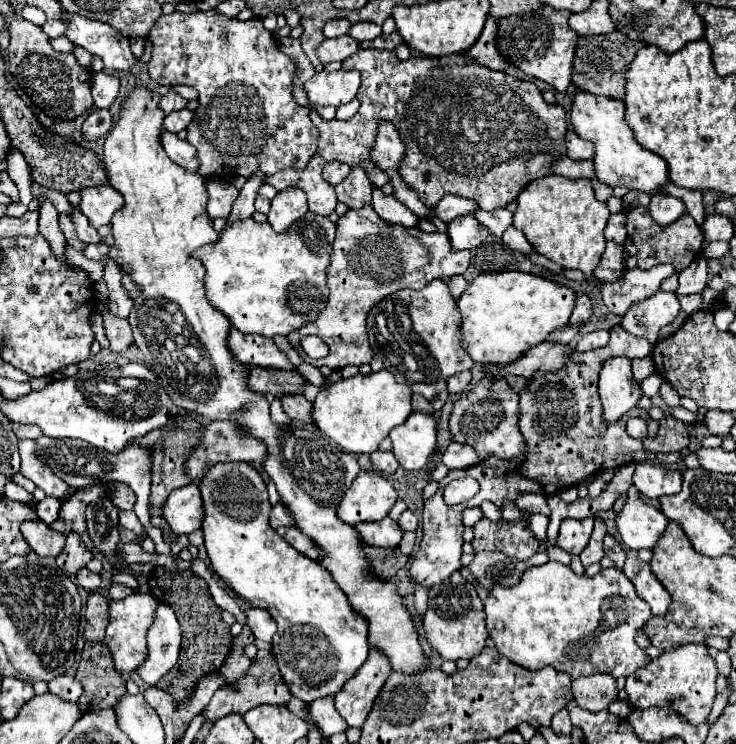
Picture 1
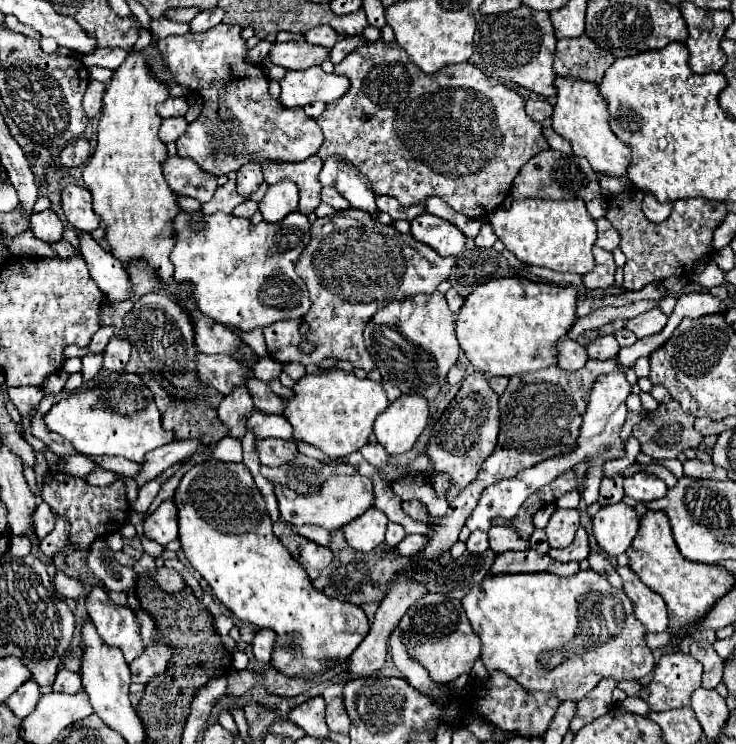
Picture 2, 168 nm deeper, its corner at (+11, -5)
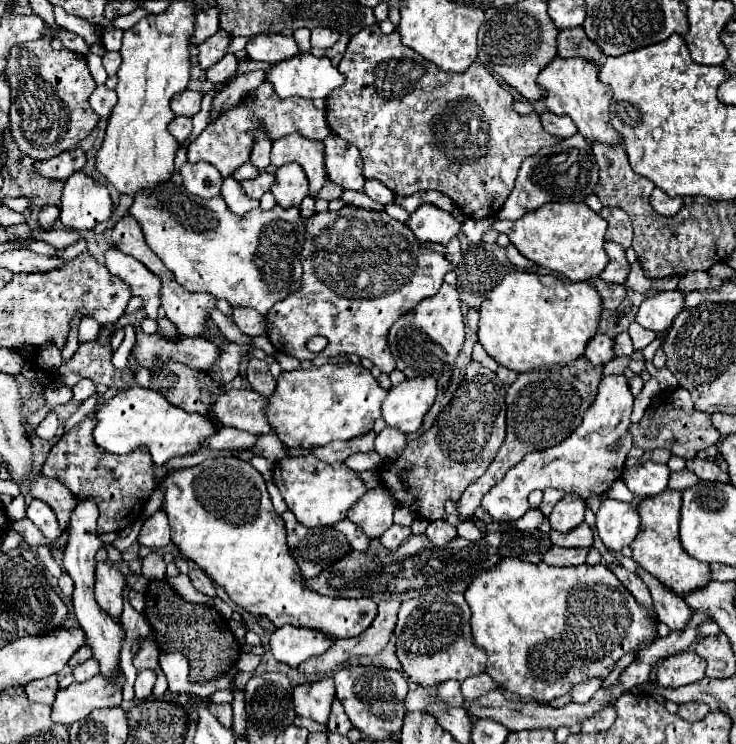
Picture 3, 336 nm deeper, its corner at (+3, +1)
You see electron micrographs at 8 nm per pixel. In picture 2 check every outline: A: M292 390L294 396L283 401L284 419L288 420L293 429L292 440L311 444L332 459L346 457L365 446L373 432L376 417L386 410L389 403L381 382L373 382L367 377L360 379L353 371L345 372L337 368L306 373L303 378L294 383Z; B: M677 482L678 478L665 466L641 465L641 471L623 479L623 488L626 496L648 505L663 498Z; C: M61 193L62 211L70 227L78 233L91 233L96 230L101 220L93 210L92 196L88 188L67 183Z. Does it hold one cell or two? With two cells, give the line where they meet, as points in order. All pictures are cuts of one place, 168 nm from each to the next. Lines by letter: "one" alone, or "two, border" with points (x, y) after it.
A: one
B: two, border (641, 471), (646, 470), (655, 473), (668, 489)
C: one

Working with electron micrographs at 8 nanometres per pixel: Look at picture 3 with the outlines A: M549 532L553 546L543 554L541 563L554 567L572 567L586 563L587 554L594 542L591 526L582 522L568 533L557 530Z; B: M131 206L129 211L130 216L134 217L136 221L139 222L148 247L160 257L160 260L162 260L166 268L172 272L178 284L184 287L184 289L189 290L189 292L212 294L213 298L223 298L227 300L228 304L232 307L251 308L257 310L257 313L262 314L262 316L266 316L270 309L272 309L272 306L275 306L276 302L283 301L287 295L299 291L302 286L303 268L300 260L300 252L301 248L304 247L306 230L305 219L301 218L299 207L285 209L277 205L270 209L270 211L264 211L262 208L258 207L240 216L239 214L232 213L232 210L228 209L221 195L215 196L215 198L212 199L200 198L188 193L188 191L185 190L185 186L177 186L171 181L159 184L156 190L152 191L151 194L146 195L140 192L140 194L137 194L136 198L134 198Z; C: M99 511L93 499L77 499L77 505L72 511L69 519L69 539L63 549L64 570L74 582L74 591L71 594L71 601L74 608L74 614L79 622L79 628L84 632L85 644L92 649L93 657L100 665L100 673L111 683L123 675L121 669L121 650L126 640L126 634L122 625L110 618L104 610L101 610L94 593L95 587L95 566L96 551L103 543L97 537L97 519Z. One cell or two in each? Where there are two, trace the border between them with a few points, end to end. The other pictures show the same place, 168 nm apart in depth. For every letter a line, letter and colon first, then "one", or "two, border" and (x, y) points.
A: two, border (553, 545), (571, 547), (589, 548)
B: one
C: one

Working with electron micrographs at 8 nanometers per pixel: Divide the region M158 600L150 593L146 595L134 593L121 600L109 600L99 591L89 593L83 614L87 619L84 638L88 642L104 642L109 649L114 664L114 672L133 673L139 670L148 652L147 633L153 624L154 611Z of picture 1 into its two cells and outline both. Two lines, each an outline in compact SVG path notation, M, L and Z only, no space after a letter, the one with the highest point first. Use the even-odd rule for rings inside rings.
M98 590L89 593L87 604L83 608L83 614L87 619L84 638L88 642L104 642L109 623L109 602L110 600Z
M134 593L121 600L110 600L109 623L104 636L104 645L109 649L114 664L114 672L133 673L139 670L148 652L147 633L153 624L154 611L158 600L150 593L146 595Z

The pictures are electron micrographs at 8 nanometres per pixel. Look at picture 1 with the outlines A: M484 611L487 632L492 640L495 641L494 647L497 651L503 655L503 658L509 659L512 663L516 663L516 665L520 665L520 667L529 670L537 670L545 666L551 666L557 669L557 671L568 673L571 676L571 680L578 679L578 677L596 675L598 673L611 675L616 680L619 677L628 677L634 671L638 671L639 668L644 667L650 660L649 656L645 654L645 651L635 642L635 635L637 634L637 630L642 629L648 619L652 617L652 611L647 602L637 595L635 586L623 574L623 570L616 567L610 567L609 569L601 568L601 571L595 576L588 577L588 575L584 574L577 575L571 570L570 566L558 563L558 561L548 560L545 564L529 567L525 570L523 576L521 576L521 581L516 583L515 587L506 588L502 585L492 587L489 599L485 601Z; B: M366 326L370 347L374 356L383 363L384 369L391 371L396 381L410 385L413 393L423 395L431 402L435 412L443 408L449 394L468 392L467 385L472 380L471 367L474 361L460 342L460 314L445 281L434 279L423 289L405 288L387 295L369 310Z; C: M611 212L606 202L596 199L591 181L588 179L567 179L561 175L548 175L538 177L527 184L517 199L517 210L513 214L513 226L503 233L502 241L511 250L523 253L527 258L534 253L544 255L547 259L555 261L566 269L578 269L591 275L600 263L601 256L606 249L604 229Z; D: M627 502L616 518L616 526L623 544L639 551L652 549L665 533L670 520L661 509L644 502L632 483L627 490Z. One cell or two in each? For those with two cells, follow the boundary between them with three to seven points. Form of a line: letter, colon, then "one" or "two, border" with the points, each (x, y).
A: one
B: two, border (470, 370), (467, 369), (453, 373), (446, 380), (446, 388), (449, 393)
C: two, border (513, 226), (524, 235), (537, 251)
D: one

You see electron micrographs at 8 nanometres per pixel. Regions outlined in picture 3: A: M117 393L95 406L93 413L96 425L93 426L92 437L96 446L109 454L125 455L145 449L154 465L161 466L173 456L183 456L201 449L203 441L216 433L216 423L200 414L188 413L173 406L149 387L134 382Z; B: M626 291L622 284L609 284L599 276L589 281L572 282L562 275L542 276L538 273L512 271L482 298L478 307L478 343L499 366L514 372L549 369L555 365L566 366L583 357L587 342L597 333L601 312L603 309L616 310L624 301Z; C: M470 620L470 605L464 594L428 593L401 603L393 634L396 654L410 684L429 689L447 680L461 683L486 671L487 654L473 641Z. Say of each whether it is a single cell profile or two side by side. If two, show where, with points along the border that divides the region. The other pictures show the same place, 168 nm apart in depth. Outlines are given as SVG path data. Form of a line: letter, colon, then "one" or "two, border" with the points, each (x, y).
A: one
B: two, border (589, 280), (589, 283), (599, 295), (603, 308)
C: one

